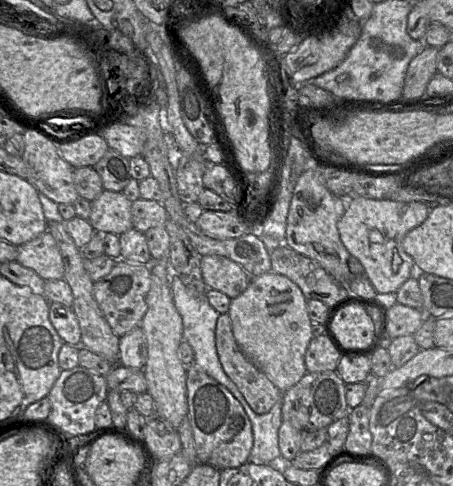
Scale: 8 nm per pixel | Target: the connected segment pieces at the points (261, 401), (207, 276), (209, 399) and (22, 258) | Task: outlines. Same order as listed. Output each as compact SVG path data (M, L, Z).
M228 313L219 315L215 341L218 357L225 373L236 384L254 412L257 414L268 413L277 401L281 398L283 400L283 392L239 348L232 332L232 322Z
M221 255L202 256L201 272L208 289L218 290L231 300L244 292L251 281L240 264Z
M196 364L187 367L188 418L193 431L197 460L219 470L237 468L249 461L253 447L252 424L240 402L222 384Z
M49 231L17 246L17 251L16 261L33 269L44 280L63 279L63 259Z

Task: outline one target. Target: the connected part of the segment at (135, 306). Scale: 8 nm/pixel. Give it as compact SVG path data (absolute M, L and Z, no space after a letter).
M115 259L109 274L94 282L94 297L112 331L122 337L137 326L147 312L146 296L151 286L150 266L131 263L125 259Z

